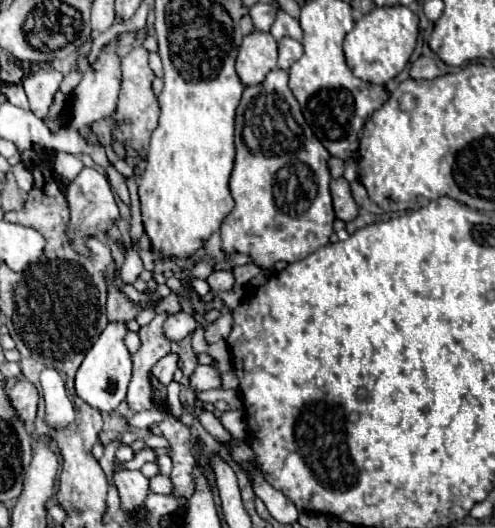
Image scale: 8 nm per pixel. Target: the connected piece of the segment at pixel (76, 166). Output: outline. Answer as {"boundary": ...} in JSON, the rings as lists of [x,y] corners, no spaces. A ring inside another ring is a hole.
{"boundary":[[[55,153],[53,157],[55,163],[55,173],[61,177],[61,183],[67,187],[83,169],[83,163],[75,159],[75,155],[67,155],[67,153]]]}

